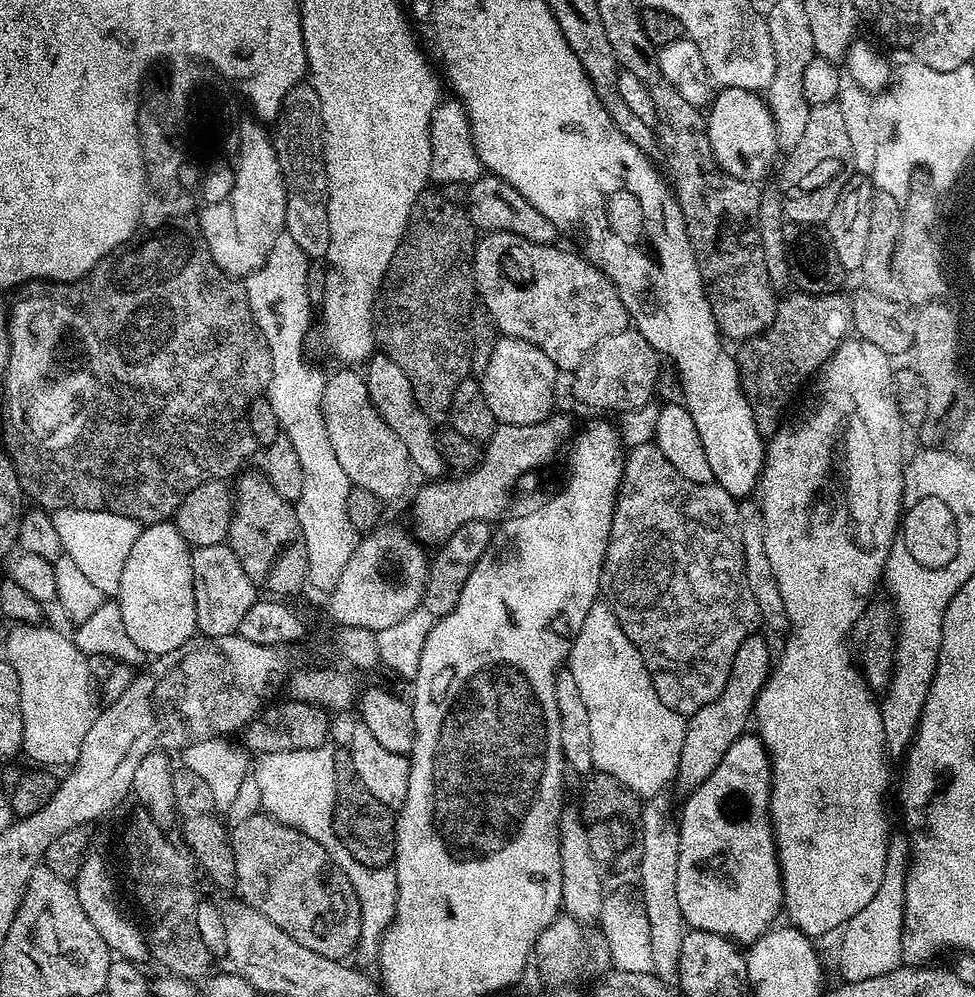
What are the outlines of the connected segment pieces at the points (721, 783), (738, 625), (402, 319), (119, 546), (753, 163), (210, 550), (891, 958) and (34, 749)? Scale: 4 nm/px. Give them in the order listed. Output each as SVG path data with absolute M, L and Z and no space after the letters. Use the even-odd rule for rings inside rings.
M745 734L740 736L726 750L726 758L718 762L718 770L698 786L698 790L687 793L684 804L684 813L678 816L678 827L680 830L680 849L678 850L678 906L684 915L684 923L689 929L697 932L713 932L719 936L726 936L733 941L751 942L769 928L773 927L776 915L781 915L784 903L784 881L780 879L780 862L776 859L776 837L772 834L772 817L768 815L768 803L772 797L772 765L768 759L768 751L764 749L759 735Z
M645 442L635 445L629 452L632 453L624 456L624 473L620 479L620 489L616 491L610 538L604 555L604 569L600 575L600 591L603 599L611 606L612 613L618 618L626 638L630 638L630 642L634 642L634 646L642 654L642 662L650 674L650 682L658 698L662 698L662 702L666 702L670 710L687 718L693 716L698 710L702 710L706 702L714 702L714 698L722 694L722 686L726 686L726 678L730 678L730 666L734 666L734 654L738 654L738 646L742 646L746 638L757 635L759 628L756 627L761 627L762 624L758 602L754 602L750 582L746 582L742 530L738 518L740 505L737 497L731 496L718 483L699 484L690 482L690 478L682 478L682 474L678 474L678 470L674 470L674 466L666 462L666 454L662 454L662 450L658 450L655 443Z
M439 190L421 192L410 210L404 237L394 250L394 258L390 258L390 266L380 282L372 308L379 351L398 362L406 378L410 378L410 390L414 390L422 414L433 422L449 419L454 390L472 372L472 300L474 304L476 296L472 259L477 239L478 229L463 207L446 202Z
M62 507L52 512L52 521L62 541L66 556L72 558L80 571L106 596L117 595L120 591L122 571L134 542L142 531L139 521L129 516L114 514L108 509L102 511L85 508Z
M720 88L710 101L706 119L710 150L714 150L714 158L723 172L735 180L760 182L771 166L772 159L778 155L776 127L767 103L750 90Z
M227 543L202 546L192 554L196 626L206 636L230 636L239 629L246 610L258 599L257 585L242 570L242 562Z
M889 843L888 861L882 878L882 886L878 886L878 894L874 894L874 898L870 898L870 903L867 906L862 906L862 910L858 910L858 914L854 914L854 918L850 918L842 929L844 941L840 944L840 972L844 978L877 976L901 967L902 961L905 959L904 947L902 946L902 938L904 937L904 878L909 863L909 845L907 843Z
M18 624L9 627L5 642L6 659L18 673L22 694L22 726L24 727L23 755L36 760L37 765L75 764L82 750L84 728L92 719L94 681L88 669L88 658L80 652L72 638L40 624ZM40 712L44 712L44 728L52 728L52 740L40 740Z

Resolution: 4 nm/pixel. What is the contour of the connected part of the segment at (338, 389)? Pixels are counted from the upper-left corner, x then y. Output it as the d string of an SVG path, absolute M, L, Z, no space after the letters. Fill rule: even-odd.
M348 366L341 367L341 372L329 375L324 381L322 390L322 414L326 422L326 434L330 434L330 446L334 446L334 455L346 470L346 478L349 485L370 490L370 494L378 494L378 498L385 502L396 500L408 488L408 479L414 476L414 469L408 460L406 446L402 446L402 438L386 426L382 414L370 402L370 394L366 390L366 382L359 371L351 372Z

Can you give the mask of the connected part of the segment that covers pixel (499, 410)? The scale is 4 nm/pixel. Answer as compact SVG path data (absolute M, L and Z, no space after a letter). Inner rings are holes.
M504 336L493 346L492 353L489 354L488 361L484 364L484 373L479 373L478 379L482 392L486 396L487 405L490 406L491 413L494 414L494 418L497 422L502 424L513 424L514 426L530 426L534 422L542 422L548 416L553 415L554 408L552 408L552 403L556 400L556 376L558 377L558 370L554 366L554 362L550 362L550 358L546 358L546 354L542 354L542 350L538 346L534 346L528 340L516 340L513 336Z

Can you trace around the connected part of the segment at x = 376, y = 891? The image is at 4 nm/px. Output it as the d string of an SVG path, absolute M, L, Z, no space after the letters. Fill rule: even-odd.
M325 746L318 749L290 750L289 752L266 753L255 761L254 775L262 794L261 809L291 828L297 828L302 834L314 838L322 850L328 852L338 867L344 871L346 878L354 886L354 894L358 894L360 903L360 942L359 951L377 951L380 937L389 929L393 917L398 914L400 890L396 881L398 872L395 867L371 868L362 866L342 846L342 842L332 829L332 815L336 805L336 775L334 774L335 751Z

